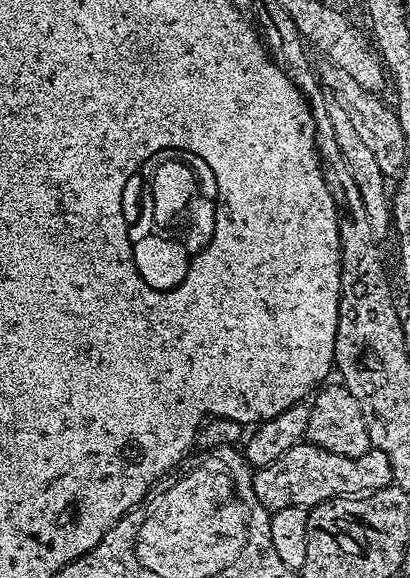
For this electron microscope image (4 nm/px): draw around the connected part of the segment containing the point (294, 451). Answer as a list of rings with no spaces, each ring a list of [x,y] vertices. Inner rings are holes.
[[[308,442],[296,444],[276,462],[271,462],[271,466],[256,469],[252,475],[254,496],[252,499],[262,504],[271,514],[287,510],[287,506],[308,510],[337,496],[364,496],[370,492],[378,492],[381,488],[390,487],[394,483],[388,454],[380,452],[377,448],[370,447],[369,451],[361,456],[347,458],[331,454]]]

